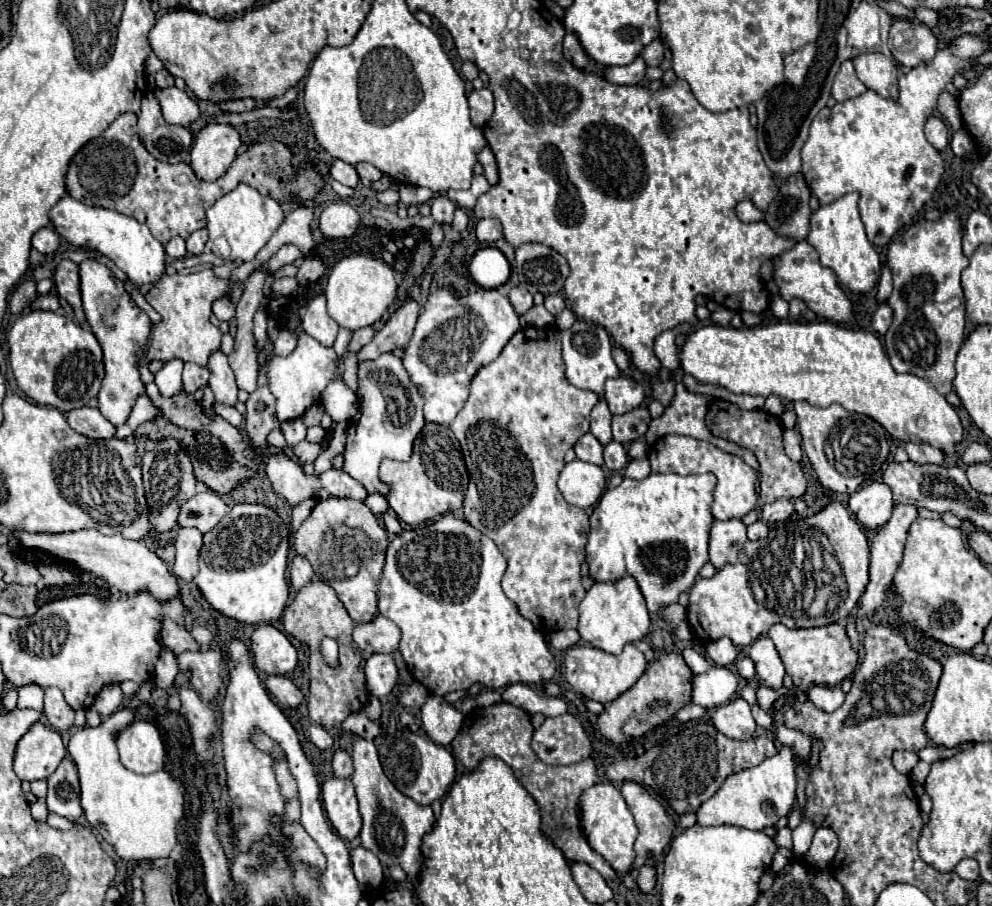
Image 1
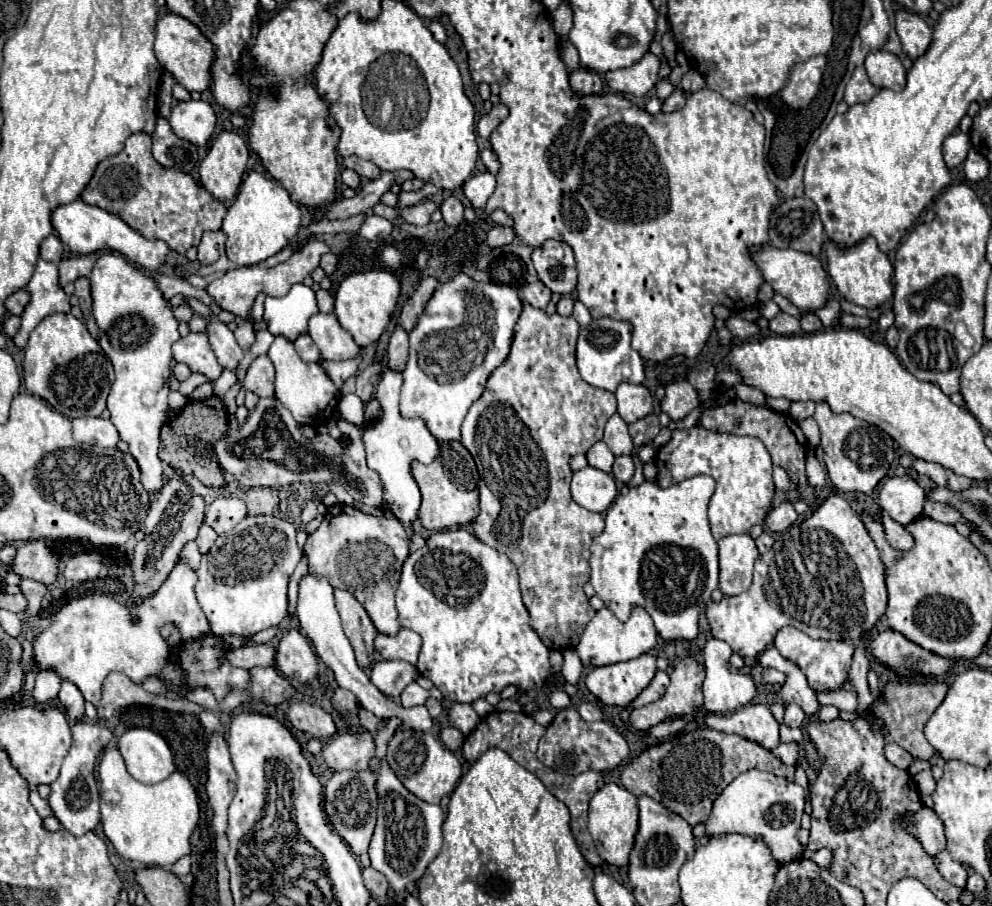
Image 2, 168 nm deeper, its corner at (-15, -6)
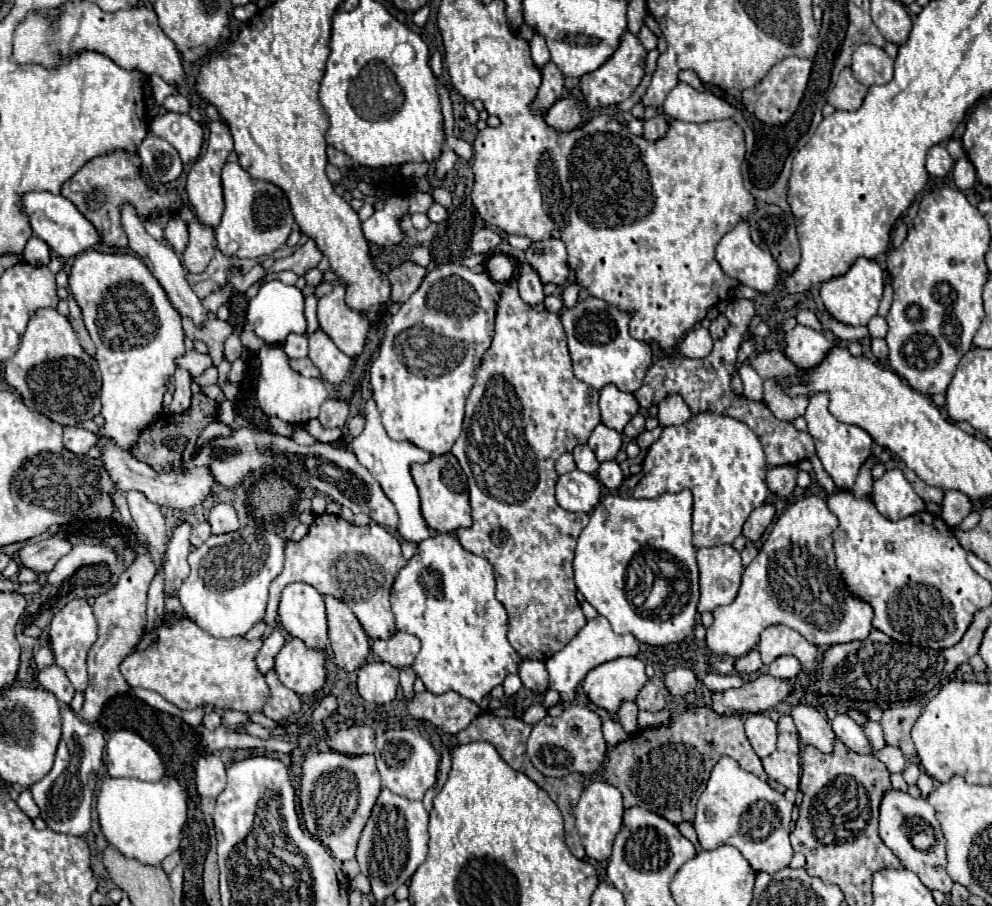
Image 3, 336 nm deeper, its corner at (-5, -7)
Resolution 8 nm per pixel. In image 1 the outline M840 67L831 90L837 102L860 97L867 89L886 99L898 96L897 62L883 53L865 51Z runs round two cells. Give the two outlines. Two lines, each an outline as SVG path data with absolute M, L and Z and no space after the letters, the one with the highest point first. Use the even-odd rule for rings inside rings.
M865 51L853 59L856 75L867 87L886 99L898 96L897 62L879 51Z
M846 60L840 67L833 82L831 96L837 102L843 102L863 95L867 91L867 87L859 81L853 66L853 61Z

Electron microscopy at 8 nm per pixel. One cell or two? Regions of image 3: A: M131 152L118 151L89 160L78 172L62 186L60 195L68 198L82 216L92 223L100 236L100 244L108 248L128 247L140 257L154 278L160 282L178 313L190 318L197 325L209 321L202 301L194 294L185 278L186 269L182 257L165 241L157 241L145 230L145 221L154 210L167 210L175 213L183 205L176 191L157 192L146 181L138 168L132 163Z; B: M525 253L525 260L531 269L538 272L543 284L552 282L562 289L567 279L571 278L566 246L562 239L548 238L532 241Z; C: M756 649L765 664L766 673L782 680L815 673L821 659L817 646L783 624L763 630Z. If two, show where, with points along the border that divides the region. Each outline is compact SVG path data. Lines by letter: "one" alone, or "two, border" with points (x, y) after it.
A: two, border (144, 221), (130, 203), (126, 202), (118, 208), (118, 218), (125, 233), (127, 246)
B: one
C: two, border (765, 668), (779, 655), (790, 654), (794, 655), (799, 661), (802, 673)

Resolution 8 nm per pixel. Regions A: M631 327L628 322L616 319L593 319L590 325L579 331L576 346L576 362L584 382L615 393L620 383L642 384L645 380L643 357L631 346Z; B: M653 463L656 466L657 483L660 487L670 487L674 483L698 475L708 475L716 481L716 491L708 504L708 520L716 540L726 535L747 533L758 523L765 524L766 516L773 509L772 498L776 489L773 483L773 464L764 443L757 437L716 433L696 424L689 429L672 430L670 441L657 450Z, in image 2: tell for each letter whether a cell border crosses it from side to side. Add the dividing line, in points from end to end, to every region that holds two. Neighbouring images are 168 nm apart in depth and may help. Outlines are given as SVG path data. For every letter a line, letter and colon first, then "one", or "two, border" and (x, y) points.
A: one
B: one

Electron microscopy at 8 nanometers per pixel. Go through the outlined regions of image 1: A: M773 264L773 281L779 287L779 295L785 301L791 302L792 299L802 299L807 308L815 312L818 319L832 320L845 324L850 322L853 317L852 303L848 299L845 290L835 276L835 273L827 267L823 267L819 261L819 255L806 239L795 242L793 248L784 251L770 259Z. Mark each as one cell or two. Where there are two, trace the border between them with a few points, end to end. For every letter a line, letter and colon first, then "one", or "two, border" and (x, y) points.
A: one

